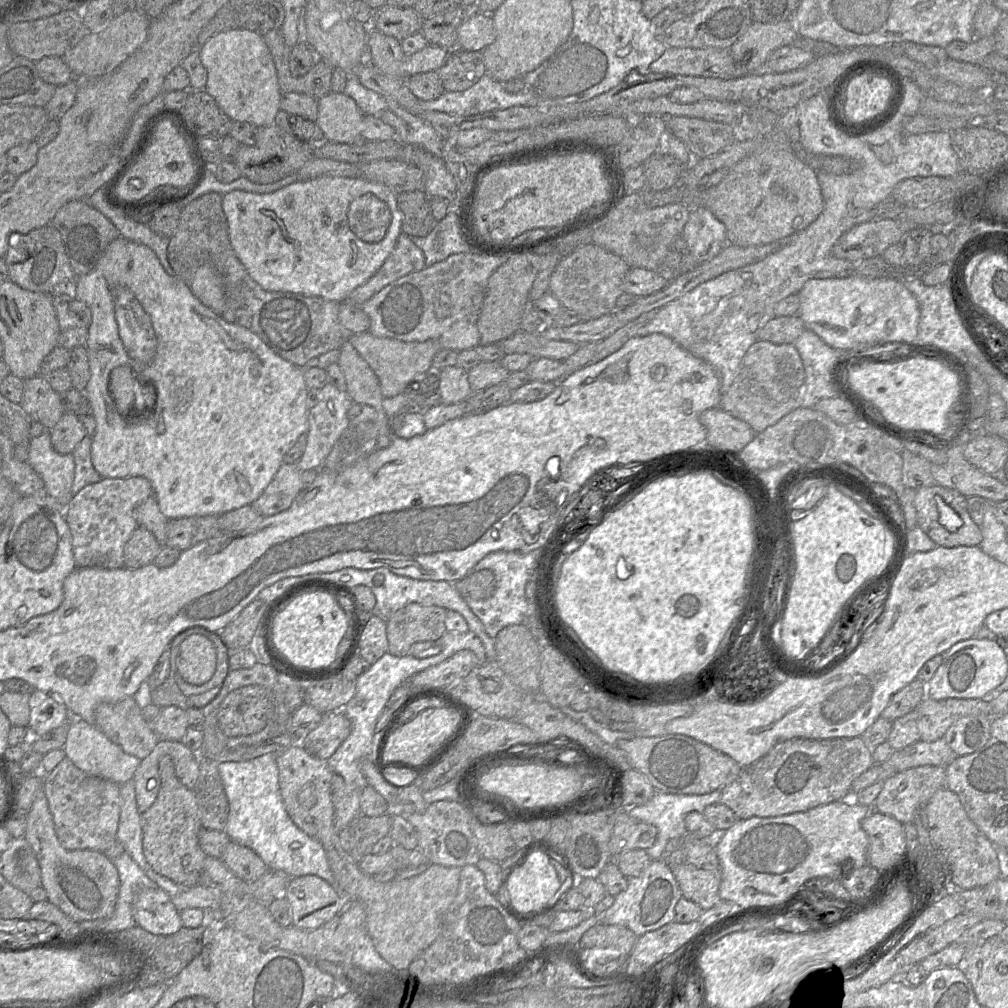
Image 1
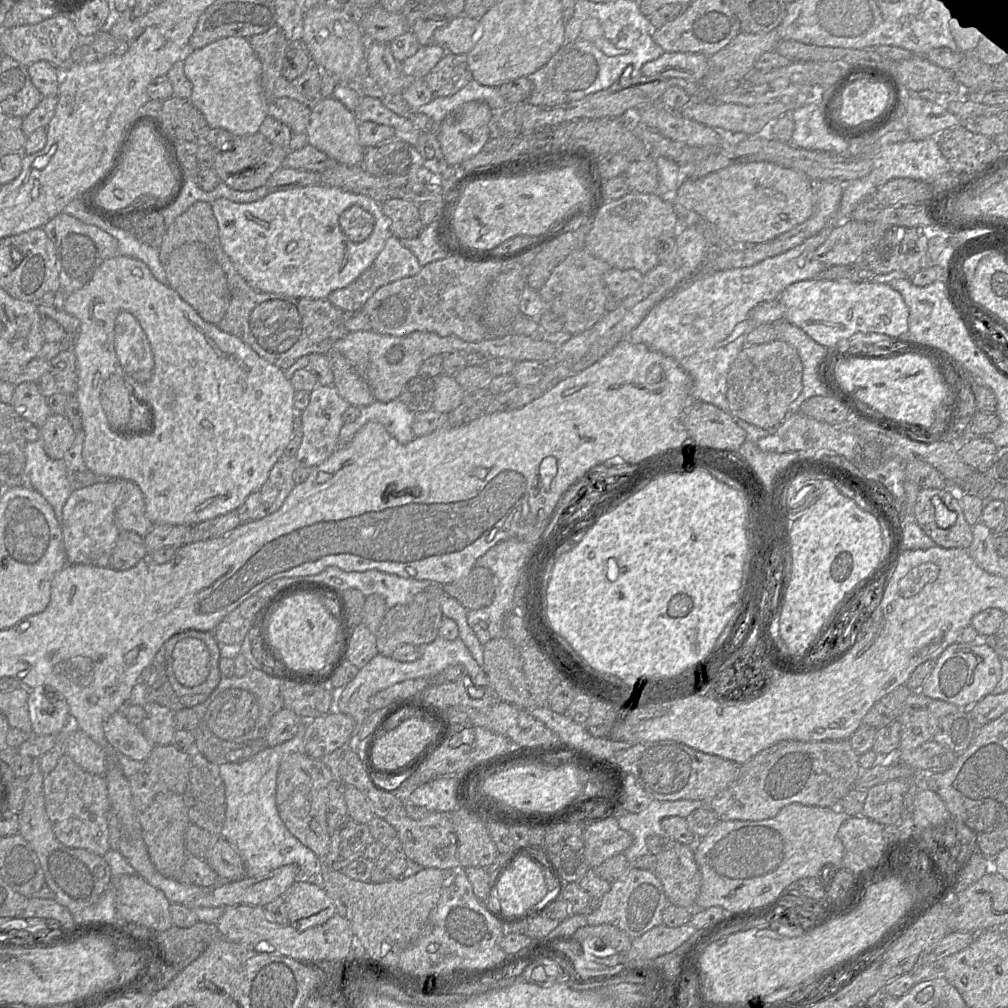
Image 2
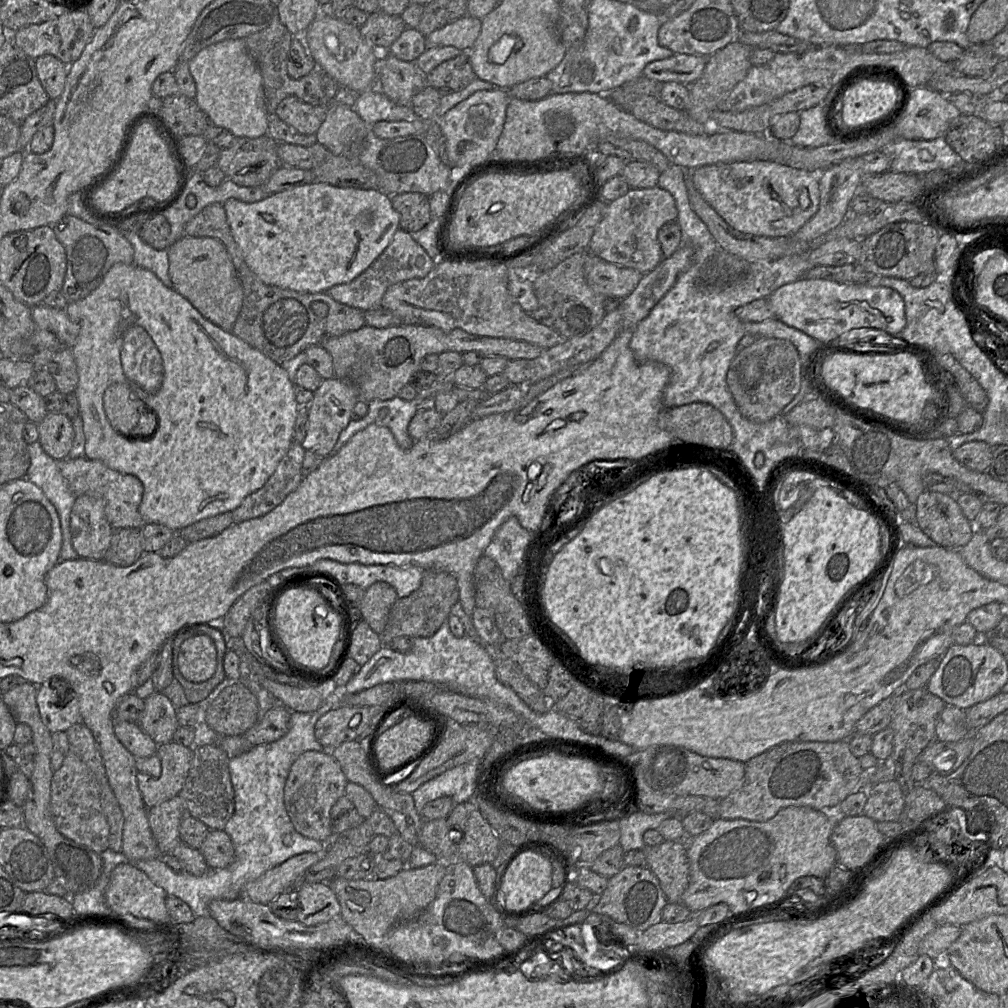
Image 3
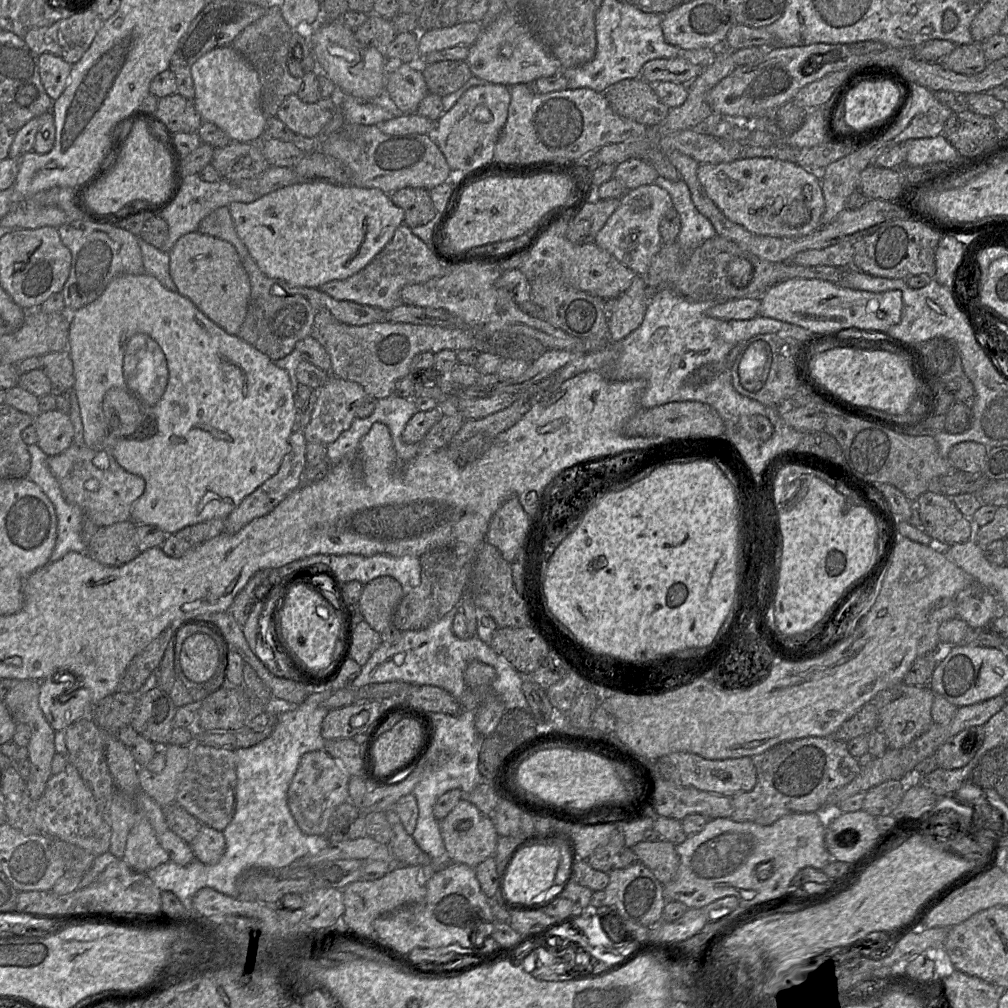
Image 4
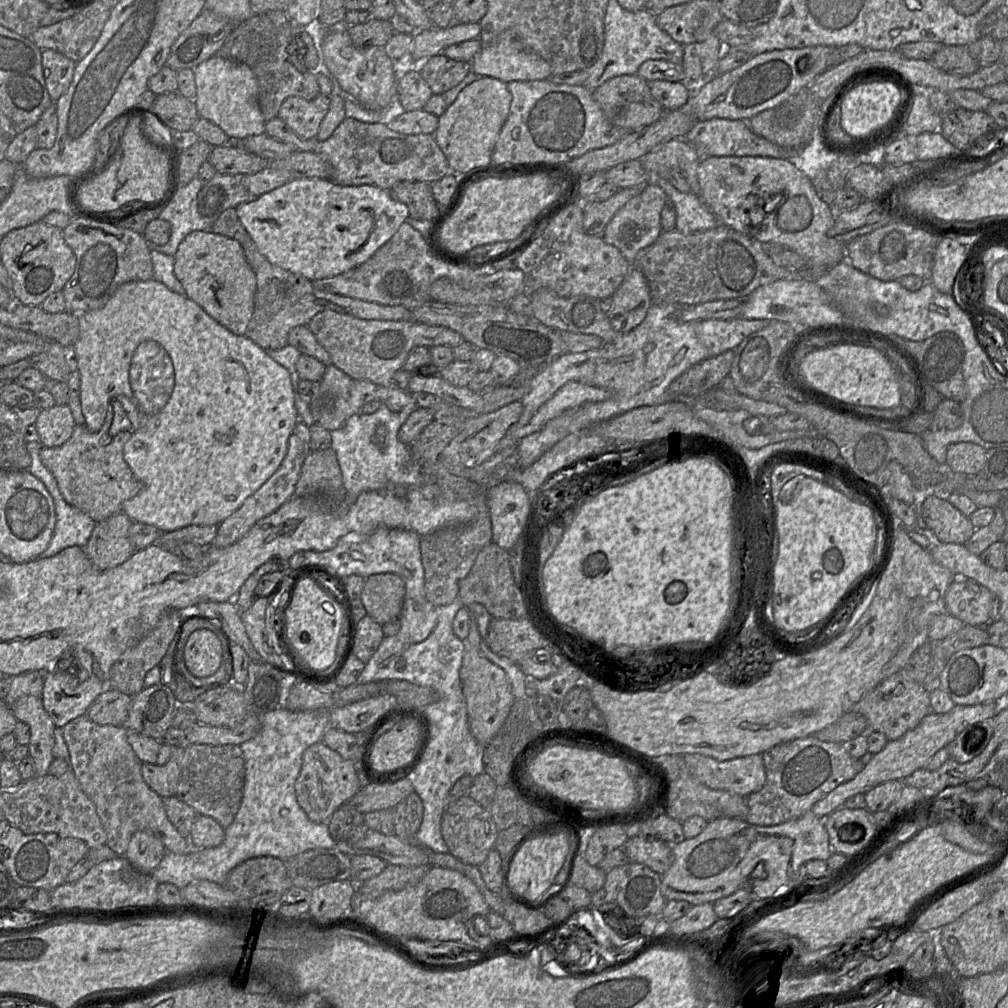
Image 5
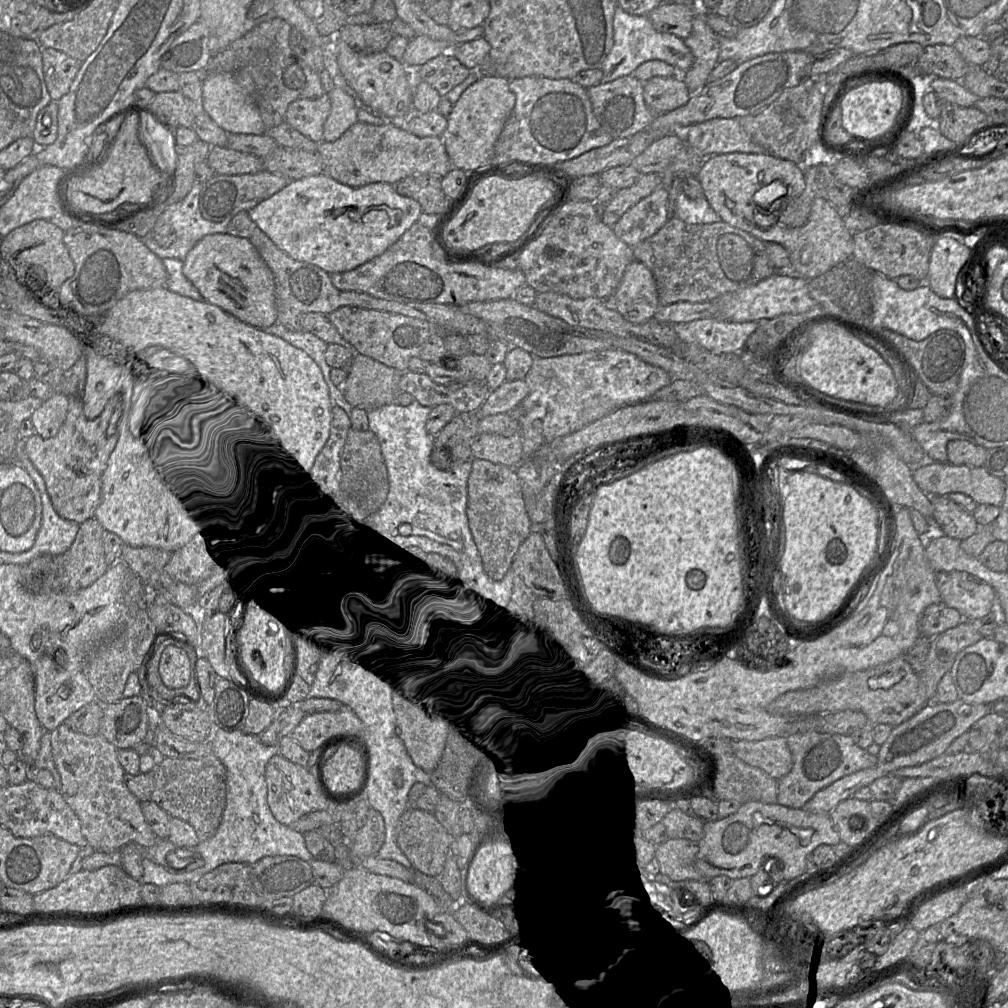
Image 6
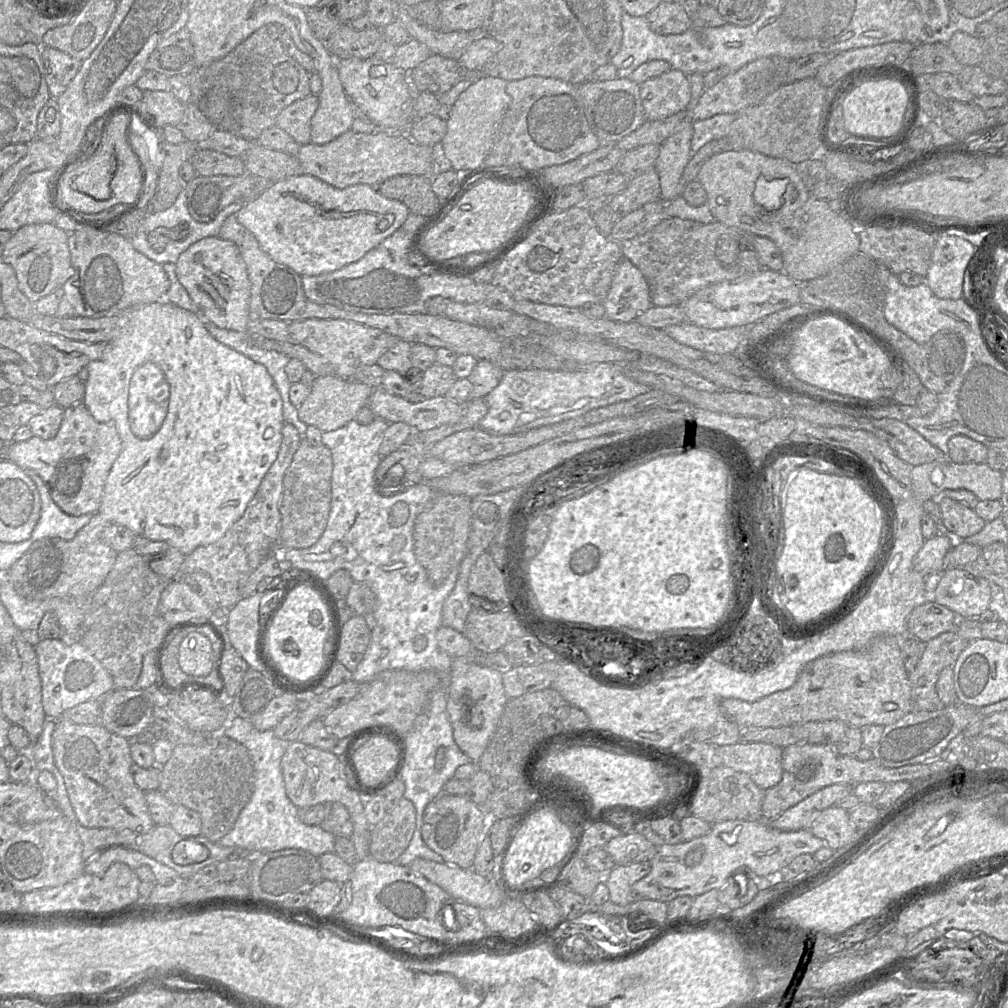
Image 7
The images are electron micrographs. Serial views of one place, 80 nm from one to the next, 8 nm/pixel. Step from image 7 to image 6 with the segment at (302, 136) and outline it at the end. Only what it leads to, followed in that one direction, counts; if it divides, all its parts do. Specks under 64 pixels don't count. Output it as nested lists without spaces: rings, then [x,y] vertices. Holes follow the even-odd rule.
[[[327,93],[316,99],[297,99],[288,104],[284,122],[303,136],[322,142],[323,124],[331,109]]]

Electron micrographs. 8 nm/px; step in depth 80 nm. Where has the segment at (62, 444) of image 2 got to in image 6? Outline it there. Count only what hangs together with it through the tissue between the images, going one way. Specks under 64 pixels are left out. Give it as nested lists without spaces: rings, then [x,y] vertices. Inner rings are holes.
[[[54,392],[30,420],[35,433],[44,440],[55,438],[61,430],[69,411],[69,398],[61,392]]]

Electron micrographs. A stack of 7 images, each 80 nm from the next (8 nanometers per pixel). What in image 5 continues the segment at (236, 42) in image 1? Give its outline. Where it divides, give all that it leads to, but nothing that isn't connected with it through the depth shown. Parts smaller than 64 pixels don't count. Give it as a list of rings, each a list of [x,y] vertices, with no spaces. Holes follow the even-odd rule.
[[[214,55],[193,70],[197,89],[194,102],[200,117],[220,127],[231,142],[265,132],[266,120],[258,102],[257,80],[246,64]]]

